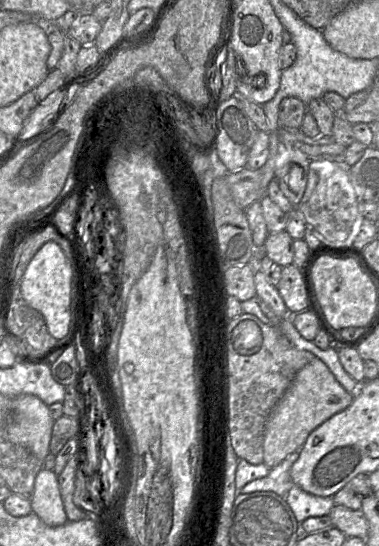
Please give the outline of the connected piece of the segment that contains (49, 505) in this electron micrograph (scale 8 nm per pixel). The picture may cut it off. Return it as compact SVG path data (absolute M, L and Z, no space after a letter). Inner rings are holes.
M42 468L38 472L30 502L32 512L46 525L57 527L68 521L60 495L58 478L53 470Z

